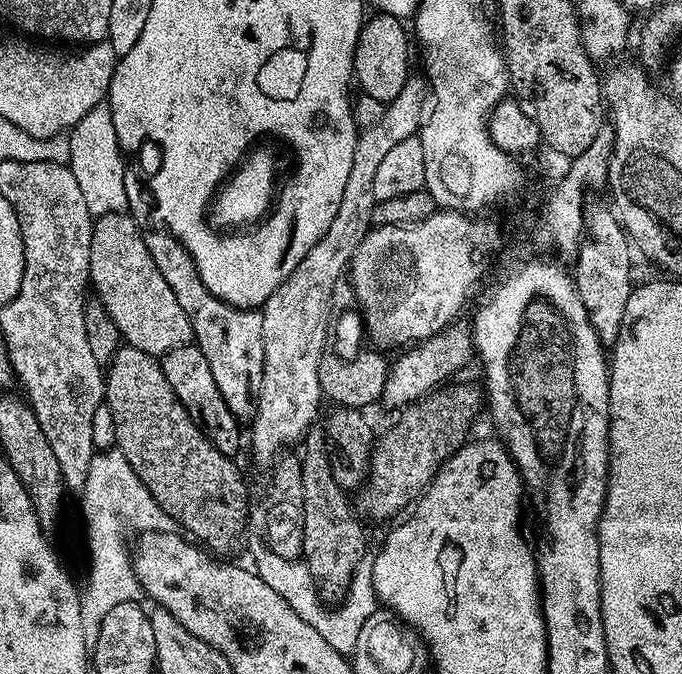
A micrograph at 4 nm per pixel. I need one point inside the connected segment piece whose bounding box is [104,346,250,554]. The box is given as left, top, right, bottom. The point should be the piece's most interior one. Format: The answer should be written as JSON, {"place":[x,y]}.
{"place":[196,485]}

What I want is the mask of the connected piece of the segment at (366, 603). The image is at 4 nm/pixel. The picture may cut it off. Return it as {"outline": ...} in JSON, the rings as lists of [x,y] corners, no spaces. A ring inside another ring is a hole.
{"outline":[[[256,542],[254,544],[256,545],[253,546],[250,554],[256,559],[255,562],[250,558],[240,558],[238,562],[240,568],[248,571],[253,570],[256,576],[262,578],[262,582],[265,582],[266,586],[278,593],[304,622],[313,626],[314,630],[322,635],[326,642],[330,643],[332,649],[338,650],[339,653],[345,656],[351,655],[362,623],[366,622],[366,618],[370,614],[378,610],[378,601],[372,582],[371,559],[362,558],[356,564],[355,572],[349,581],[348,587],[345,589],[342,598],[344,600],[340,608],[326,608],[322,604],[323,599],[318,586],[306,564],[298,560],[284,559],[269,551],[266,552],[265,547],[261,543]],[[263,556],[266,558],[263,558]]]}

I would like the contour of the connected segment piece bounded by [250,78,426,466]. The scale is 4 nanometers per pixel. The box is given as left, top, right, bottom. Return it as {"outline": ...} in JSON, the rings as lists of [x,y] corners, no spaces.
{"outline":[[[408,79],[402,94],[387,101],[382,119],[357,135],[354,163],[346,178],[342,202],[338,205],[338,211],[334,213],[326,234],[322,234],[310,254],[306,254],[306,258],[294,266],[282,286],[278,286],[278,290],[274,290],[274,294],[270,294],[262,306],[262,386],[258,394],[256,416],[250,422],[250,428],[252,452],[267,466],[289,447],[287,444],[292,444],[295,440],[296,443],[303,441],[309,428],[317,423],[316,415],[320,412],[320,404],[322,405],[318,362],[322,358],[324,344],[328,341],[328,325],[334,315],[332,295],[336,292],[340,275],[343,272],[345,275],[346,269],[351,265],[352,255],[358,250],[362,238],[373,227],[372,215],[377,201],[374,198],[374,177],[378,174],[378,165],[384,161],[393,146],[402,142],[402,138],[417,135],[422,123],[422,113],[426,108],[426,84],[423,79],[420,80]]]}

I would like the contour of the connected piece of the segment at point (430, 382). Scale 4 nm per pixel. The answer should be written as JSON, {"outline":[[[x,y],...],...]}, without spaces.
{"outline":[[[449,326],[437,336],[429,340],[413,343],[407,350],[401,351],[397,360],[391,361],[384,387],[382,404],[395,410],[403,410],[409,404],[428,396],[433,390],[439,389],[447,376],[452,376],[468,359],[473,359],[474,345],[472,333],[467,327]]]}

